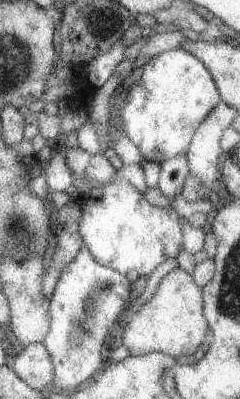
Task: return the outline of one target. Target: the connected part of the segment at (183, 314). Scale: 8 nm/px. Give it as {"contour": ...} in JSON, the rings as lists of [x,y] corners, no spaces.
{"contour":[[[177,267],[165,274],[147,304],[129,318],[120,342],[132,356],[154,351],[164,353],[171,359],[193,355],[204,343],[209,330],[202,307],[202,288],[193,282],[191,274]]]}

